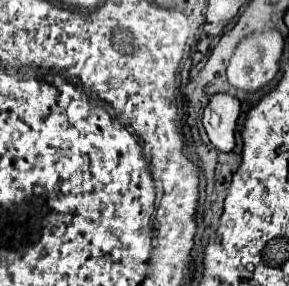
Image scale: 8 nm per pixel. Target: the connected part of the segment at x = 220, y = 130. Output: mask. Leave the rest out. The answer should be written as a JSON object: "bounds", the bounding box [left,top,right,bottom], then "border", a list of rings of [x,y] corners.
{"bounds":[203,93,239,151],"border":[[[215,93],[203,113],[203,127],[219,151],[235,147],[235,125],[239,117],[239,99],[229,93]]]}

